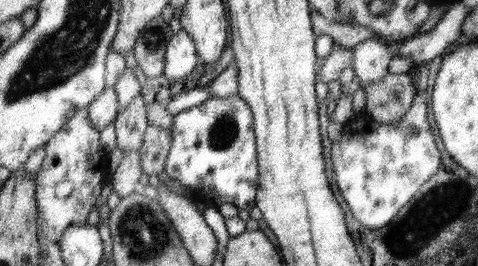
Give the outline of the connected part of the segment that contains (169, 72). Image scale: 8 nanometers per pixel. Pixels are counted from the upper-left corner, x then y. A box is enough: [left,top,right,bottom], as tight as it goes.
[164,29,199,81]

